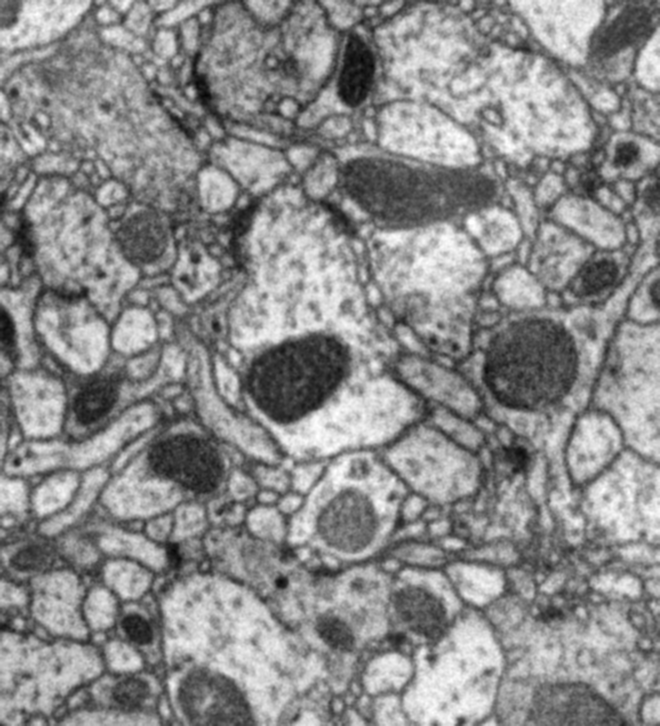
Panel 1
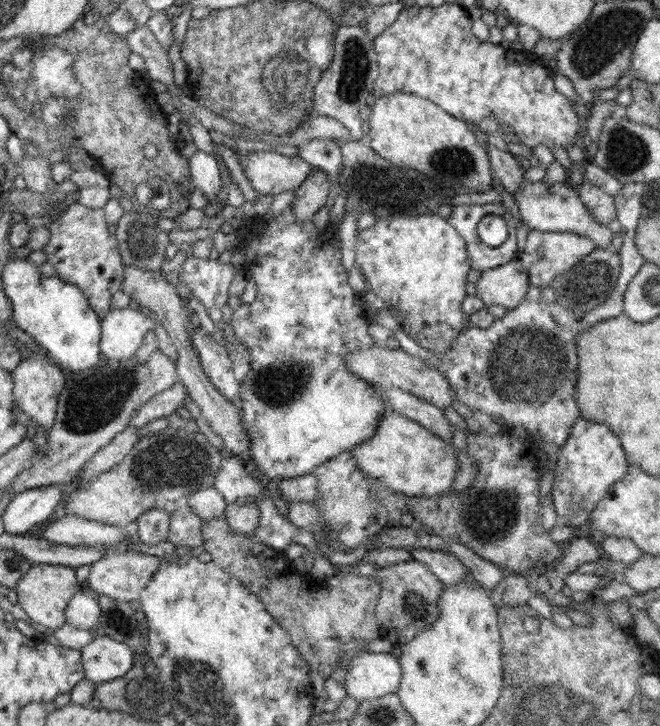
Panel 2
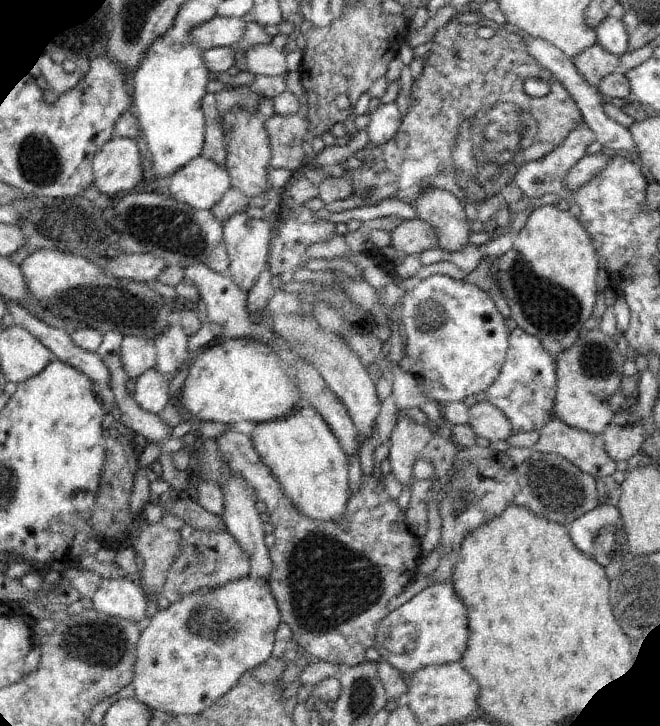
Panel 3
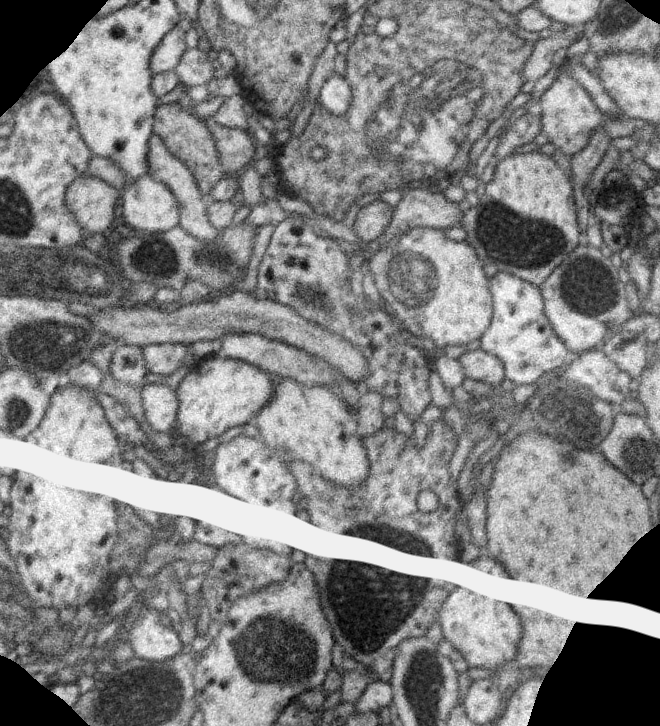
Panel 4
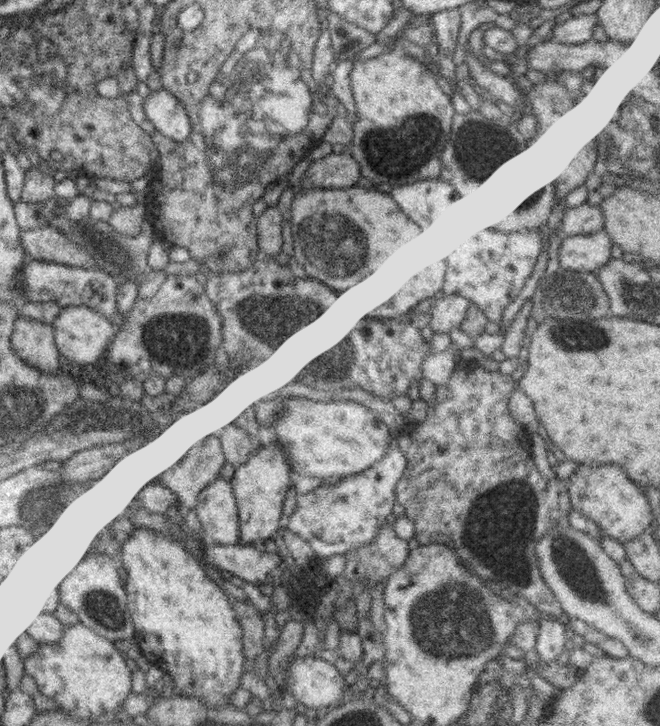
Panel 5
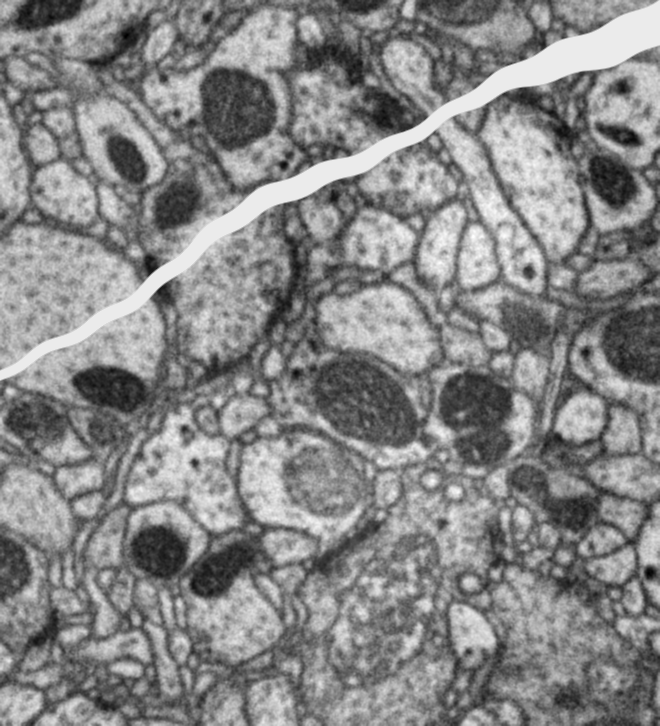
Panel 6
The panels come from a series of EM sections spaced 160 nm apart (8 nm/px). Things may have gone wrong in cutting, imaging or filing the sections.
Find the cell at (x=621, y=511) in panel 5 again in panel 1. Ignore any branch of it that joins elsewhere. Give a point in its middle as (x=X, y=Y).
(x=596, y=441)

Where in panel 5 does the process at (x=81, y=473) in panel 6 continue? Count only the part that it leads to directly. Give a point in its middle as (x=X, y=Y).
(x=588, y=254)

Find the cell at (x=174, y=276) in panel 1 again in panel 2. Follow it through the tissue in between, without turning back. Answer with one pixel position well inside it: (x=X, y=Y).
(x=208, y=280)

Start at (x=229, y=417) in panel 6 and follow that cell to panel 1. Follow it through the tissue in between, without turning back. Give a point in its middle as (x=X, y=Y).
(x=517, y=288)

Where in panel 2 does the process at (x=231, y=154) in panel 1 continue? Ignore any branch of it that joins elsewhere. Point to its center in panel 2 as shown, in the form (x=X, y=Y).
(x=270, y=173)

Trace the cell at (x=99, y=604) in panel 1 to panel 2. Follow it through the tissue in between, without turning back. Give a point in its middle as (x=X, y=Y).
(x=83, y=612)

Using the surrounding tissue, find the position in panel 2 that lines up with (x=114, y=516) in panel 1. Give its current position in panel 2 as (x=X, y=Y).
(x=114, y=516)

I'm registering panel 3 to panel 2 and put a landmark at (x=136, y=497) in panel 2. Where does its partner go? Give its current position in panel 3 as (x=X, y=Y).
(x=99, y=317)

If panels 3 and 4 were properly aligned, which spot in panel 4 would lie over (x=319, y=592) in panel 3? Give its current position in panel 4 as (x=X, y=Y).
(x=366, y=599)

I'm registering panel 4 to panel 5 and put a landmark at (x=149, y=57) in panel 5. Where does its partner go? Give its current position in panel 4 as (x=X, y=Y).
(x=352, y=21)

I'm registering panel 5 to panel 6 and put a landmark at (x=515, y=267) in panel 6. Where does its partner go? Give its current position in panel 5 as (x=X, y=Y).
(x=173, y=499)

